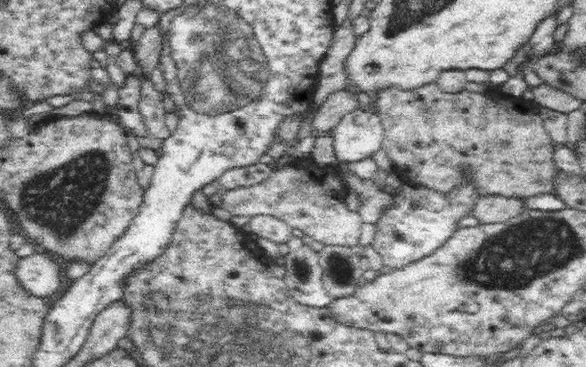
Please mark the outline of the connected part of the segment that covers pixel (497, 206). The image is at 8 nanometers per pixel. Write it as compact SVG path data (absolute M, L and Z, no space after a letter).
M479 197L470 208L469 214L477 218L481 224L498 224L515 219L525 210L521 199L505 199L503 197Z

